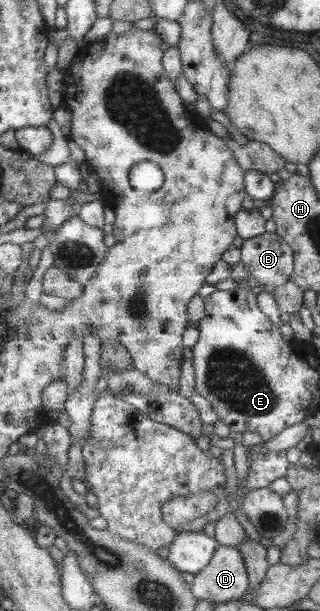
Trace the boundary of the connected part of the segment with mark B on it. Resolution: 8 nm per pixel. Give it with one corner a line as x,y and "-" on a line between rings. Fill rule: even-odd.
276,232
245,239
241,251
253,282
277,288
291,281
295,254
289,243

